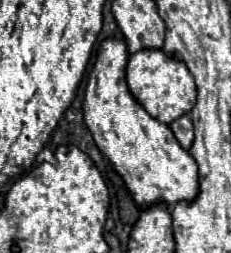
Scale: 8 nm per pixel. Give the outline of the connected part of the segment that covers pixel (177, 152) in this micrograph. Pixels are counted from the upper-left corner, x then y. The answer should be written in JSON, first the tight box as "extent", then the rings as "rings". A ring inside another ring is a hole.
{"extent":[84,38,198,210],"rings":[[[108,38],[100,44],[92,72],[88,74],[84,92],[84,122],[92,132],[98,150],[112,162],[116,174],[122,176],[134,204],[140,210],[152,208],[160,202],[174,206],[178,202],[192,202],[198,196],[198,166],[194,158],[178,144],[172,130],[152,118],[130,94],[124,68],[128,50],[122,40]]]}

